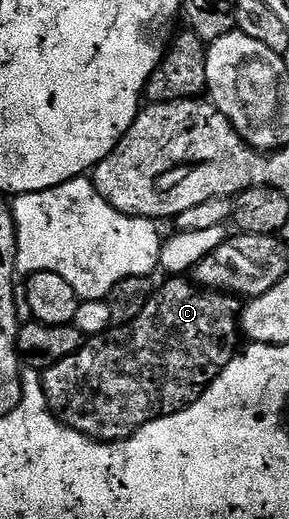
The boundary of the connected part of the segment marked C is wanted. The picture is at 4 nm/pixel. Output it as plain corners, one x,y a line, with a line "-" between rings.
172,276
167,279
163,286
156,288
152,292
149,303
145,303
145,311
137,315
127,325
116,325
100,335
100,337
90,338
73,355
61,359
61,363
53,363
53,367
42,370
43,390
47,396
47,408
59,418
63,424
71,429
76,429
78,433
83,433
90,437
92,441
123,441
127,437
133,436
142,425
149,423
158,417
167,417
171,413
176,413
179,409
185,409
225,368
225,366
237,356
237,350
241,342
241,301
238,296
230,293
217,293
214,289
204,289
182,276

